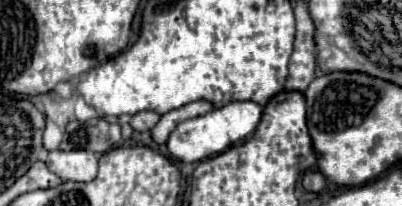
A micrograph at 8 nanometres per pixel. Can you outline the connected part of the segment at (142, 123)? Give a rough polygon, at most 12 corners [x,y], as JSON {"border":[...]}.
{"border":[[138,112],[130,126],[138,132],[152,130],[160,114]]}

